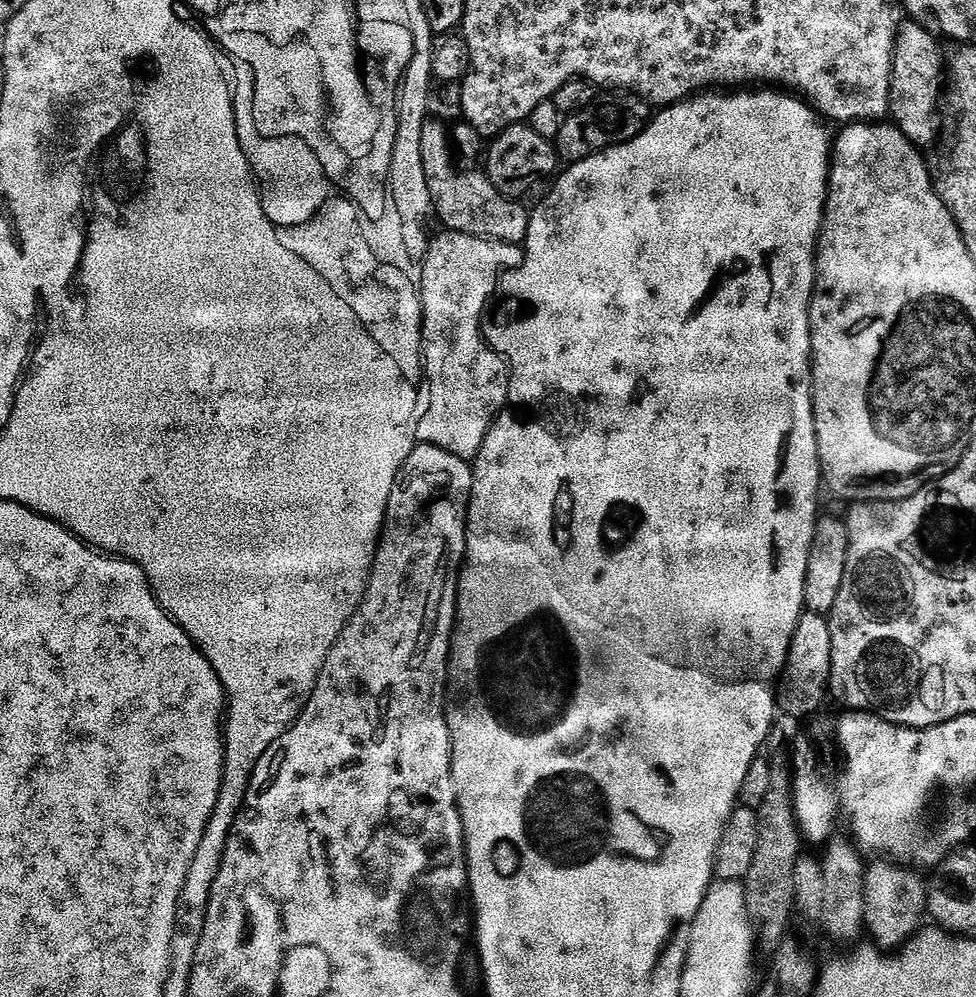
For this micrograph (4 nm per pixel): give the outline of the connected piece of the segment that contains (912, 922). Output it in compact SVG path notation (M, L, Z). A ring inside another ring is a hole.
M876 858L867 865L864 873L866 910L864 927L871 943L881 950L899 950L921 931L928 910L928 886L925 877L920 877L912 868L903 868L903 863L888 858Z

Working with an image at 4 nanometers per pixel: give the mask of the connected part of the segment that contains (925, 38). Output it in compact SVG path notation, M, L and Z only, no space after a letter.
M908 18L897 27L894 58L892 59L892 81L890 82L891 123L906 134L906 138L921 150L931 149L942 135L942 81L946 76L946 56L940 53L940 44L915 19Z

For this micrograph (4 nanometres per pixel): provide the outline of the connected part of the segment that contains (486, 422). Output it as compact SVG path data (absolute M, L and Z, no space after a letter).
M461 232L441 233L431 237L422 256L424 264L422 260L418 268L420 301L424 307L422 376L426 381L426 403L419 413L414 435L419 443L438 446L472 462L496 417L508 404L510 379L507 360L490 347L480 323L483 320L485 323L501 276L509 268L519 268L525 249L518 244Z

